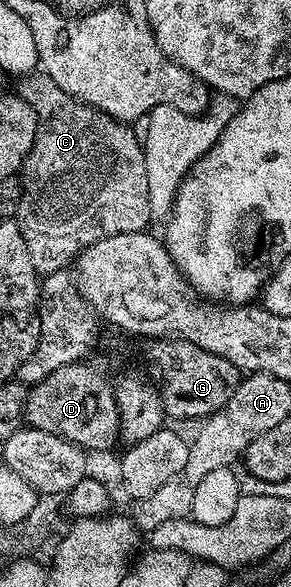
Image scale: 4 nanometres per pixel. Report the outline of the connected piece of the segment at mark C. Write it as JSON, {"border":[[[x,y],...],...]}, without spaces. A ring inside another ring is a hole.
{"border":[[[31,72],[25,75],[19,82],[22,83],[16,87],[17,93],[24,100],[28,100],[28,104],[32,104],[32,108],[38,117],[38,135],[20,171],[22,195],[20,196],[16,221],[20,228],[20,232],[24,236],[24,244],[28,244],[28,256],[30,257],[29,265],[38,275],[45,276],[57,270],[67,269],[67,267],[77,259],[81,250],[88,248],[96,240],[105,238],[107,234],[140,232],[149,227],[148,224],[151,224],[152,217],[150,214],[150,205],[148,204],[148,168],[144,160],[143,139],[139,137],[139,135],[138,138],[134,135],[135,127],[133,125],[118,122],[112,116],[105,114],[102,110],[98,110],[94,106],[87,106],[84,102],[79,102],[78,99],[73,98],[71,94],[65,94],[65,92],[63,92],[44,72]]]}

